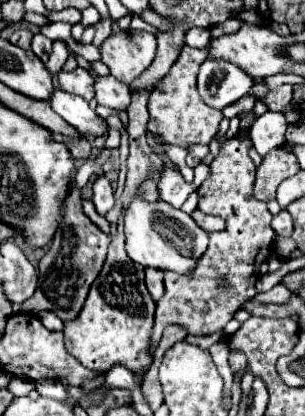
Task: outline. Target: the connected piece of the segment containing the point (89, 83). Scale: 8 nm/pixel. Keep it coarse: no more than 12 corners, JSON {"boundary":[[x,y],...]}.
{"boundary":[[85,69],[59,73],[59,85],[83,99],[95,97]]}

